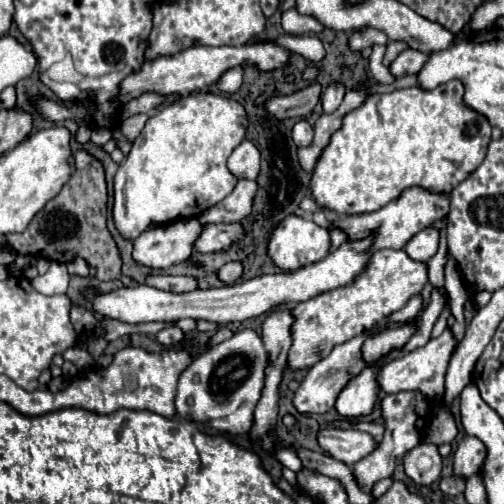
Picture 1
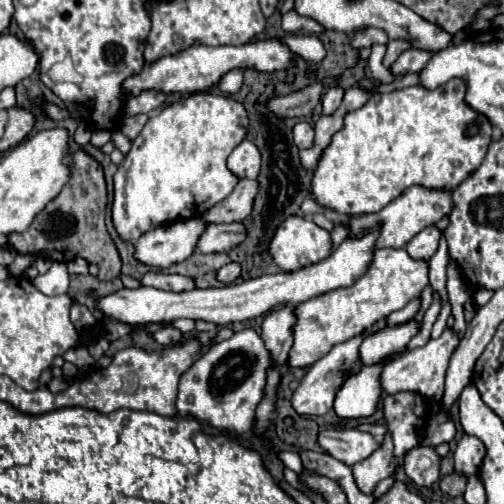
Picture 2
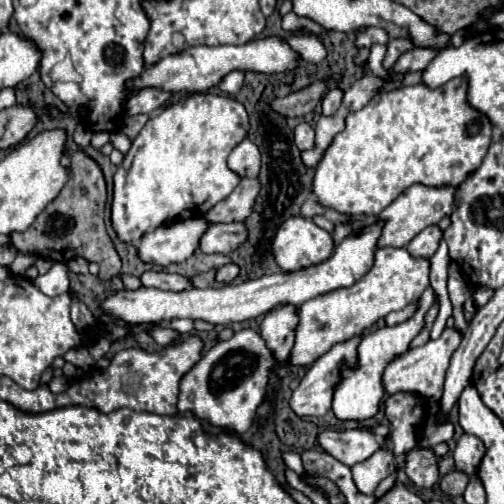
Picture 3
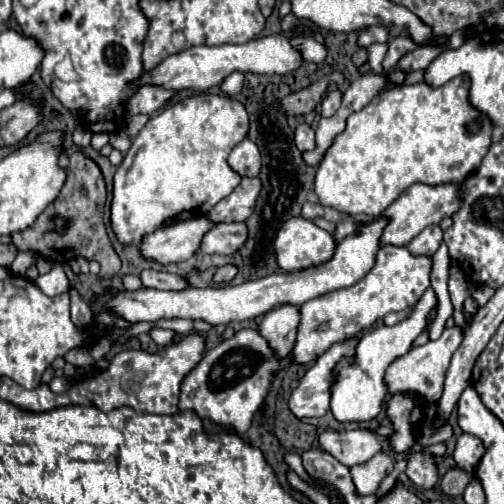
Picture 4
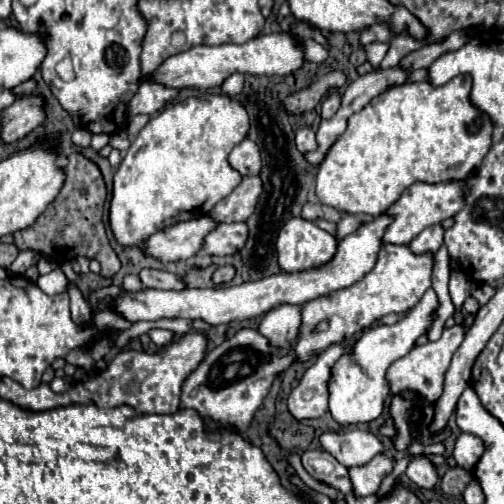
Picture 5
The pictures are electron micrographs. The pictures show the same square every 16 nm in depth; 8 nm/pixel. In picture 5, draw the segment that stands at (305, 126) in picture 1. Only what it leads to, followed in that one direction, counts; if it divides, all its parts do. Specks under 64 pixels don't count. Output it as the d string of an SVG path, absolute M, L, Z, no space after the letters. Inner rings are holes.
M298 126L298 130L296 130L296 148L300 148L302 154L316 148L314 130L310 126Z

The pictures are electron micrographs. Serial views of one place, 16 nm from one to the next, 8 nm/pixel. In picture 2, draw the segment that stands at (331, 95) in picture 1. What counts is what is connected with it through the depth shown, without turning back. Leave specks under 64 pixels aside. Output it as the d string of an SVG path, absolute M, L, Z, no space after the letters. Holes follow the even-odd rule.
M340 84L336 86L330 86L324 96L322 96L322 108L324 108L324 114L332 114L336 112L336 108L340 106L342 102L342 96L344 96L344 88Z

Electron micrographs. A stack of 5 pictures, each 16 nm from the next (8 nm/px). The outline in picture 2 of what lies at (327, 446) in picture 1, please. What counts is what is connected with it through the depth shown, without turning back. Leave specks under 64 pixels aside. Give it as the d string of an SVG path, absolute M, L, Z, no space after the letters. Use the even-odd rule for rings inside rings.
M324 428L318 434L318 444L324 452L344 462L346 466L354 466L378 448L378 442L372 434L360 432L356 428Z

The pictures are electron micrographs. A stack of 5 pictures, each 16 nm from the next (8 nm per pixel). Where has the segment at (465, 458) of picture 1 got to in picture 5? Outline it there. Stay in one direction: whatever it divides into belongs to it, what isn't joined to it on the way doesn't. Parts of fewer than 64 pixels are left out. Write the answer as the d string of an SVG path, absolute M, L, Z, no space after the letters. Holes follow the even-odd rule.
M460 434L454 448L454 460L460 468L472 472L480 456L484 454L484 442L472 434Z

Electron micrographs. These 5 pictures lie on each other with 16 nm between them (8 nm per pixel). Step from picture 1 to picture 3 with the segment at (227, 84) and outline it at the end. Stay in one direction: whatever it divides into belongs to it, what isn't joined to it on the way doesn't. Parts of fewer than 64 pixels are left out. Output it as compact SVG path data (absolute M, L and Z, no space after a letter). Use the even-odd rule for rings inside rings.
M232 70L230 74L226 74L226 76L222 78L222 82L218 84L218 88L220 88L222 92L234 96L236 92L240 92L240 88L242 88L242 80L244 80L244 72L240 72L240 70Z

